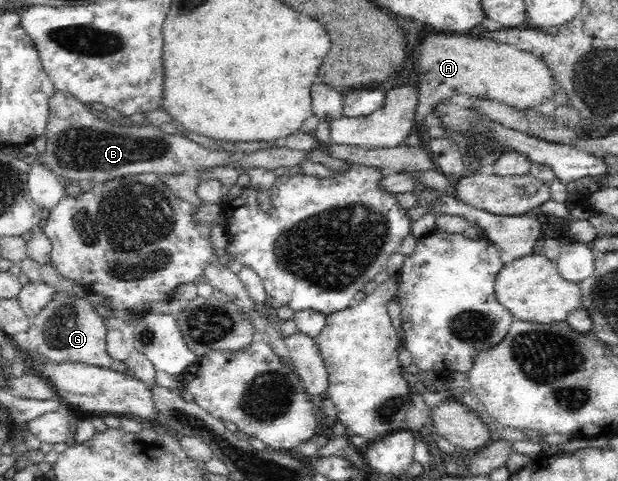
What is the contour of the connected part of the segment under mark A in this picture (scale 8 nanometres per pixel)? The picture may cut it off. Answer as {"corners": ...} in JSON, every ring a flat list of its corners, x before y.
{"corners":[[430,32,419,43,418,58,418,105,415,108,415,132,424,132,427,115,435,111,440,102,448,102,452,95,466,93,476,98,496,100,510,107,527,110,528,108,540,108,540,104,554,97,554,93,561,89,557,84,558,78,554,78,554,69,550,69,544,58,527,50,518,49,515,45,505,44,488,38,466,34,437,34]]}

